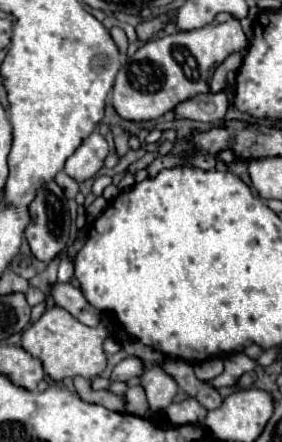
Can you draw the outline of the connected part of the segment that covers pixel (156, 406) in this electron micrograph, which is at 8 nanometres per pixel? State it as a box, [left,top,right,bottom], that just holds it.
[141,364,179,412]

